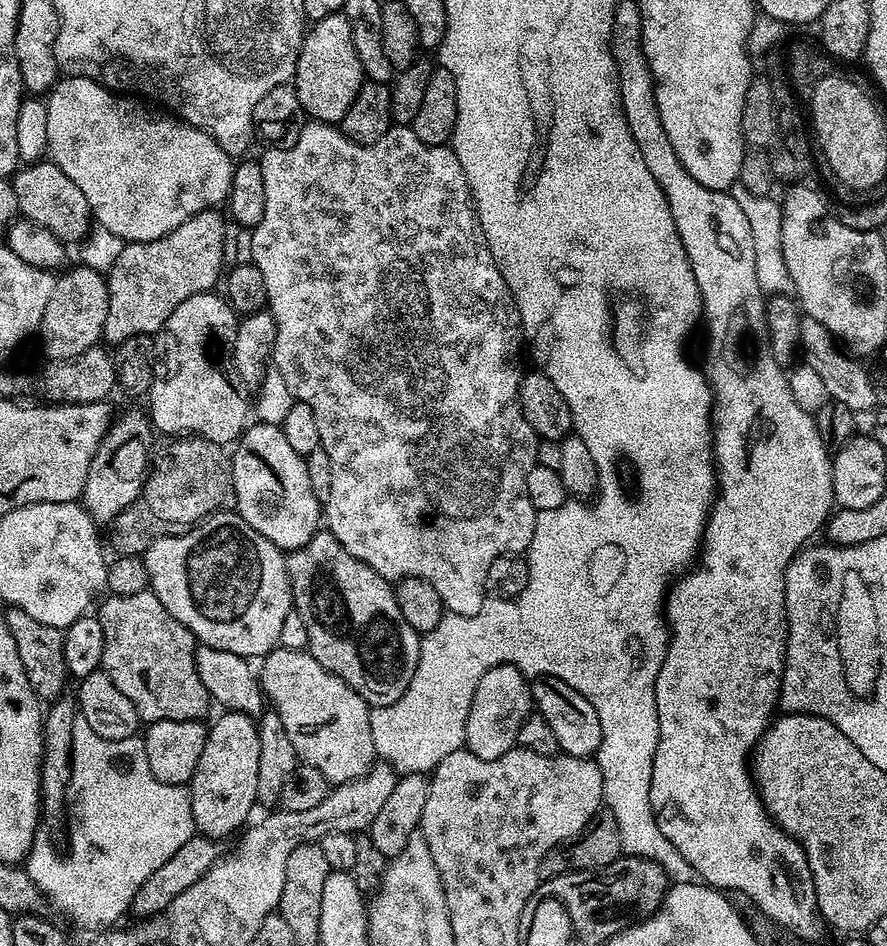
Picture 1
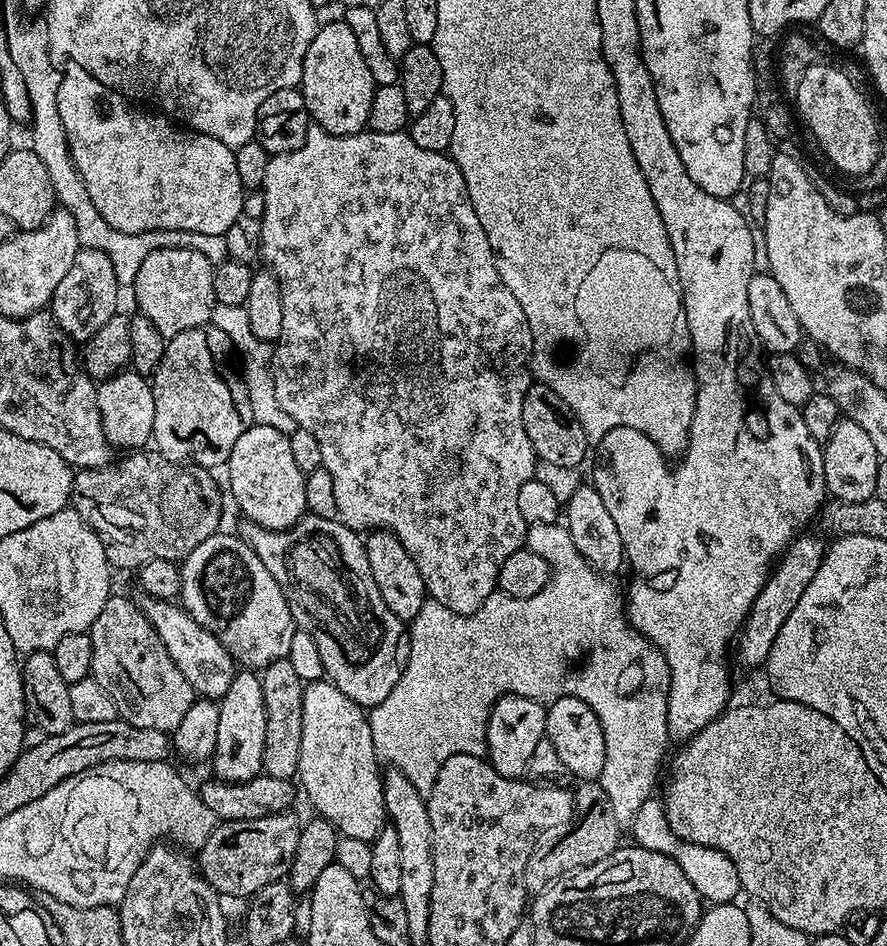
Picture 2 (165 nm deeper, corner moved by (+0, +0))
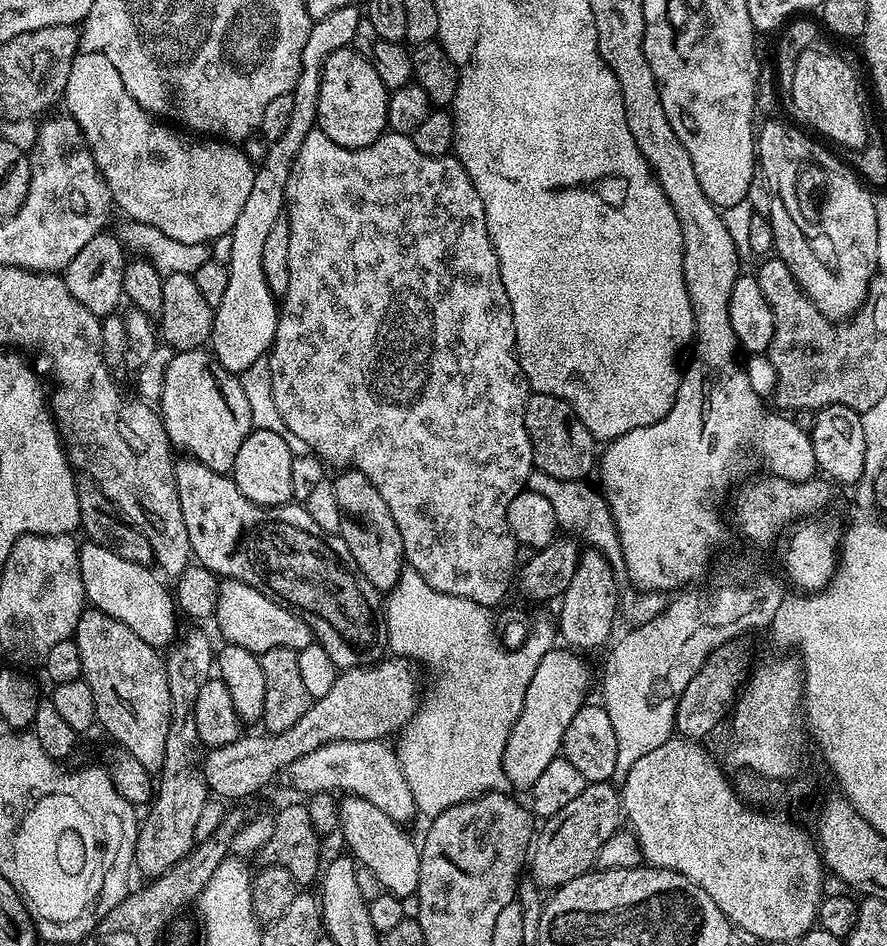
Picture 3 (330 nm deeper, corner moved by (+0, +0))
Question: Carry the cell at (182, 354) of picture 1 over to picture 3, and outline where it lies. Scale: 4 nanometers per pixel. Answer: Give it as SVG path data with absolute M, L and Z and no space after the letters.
M207 347L175 353L166 366L165 388L158 401L158 411L173 449L180 451L181 448L184 451L181 453L210 466L210 470L228 474L248 435L236 426L224 382L216 374L215 361Z

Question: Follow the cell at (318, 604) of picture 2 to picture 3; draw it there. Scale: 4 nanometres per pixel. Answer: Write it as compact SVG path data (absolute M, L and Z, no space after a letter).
M191 458L180 459L175 461L178 502L182 502L182 518L186 522L186 534L190 538L192 555L202 567L209 568L211 572L216 573L217 577L246 582L246 586L254 586L262 594L273 597L281 604L291 608L301 620L308 623L315 643L321 644L326 650L326 654L330 654L330 662L334 662L337 669L365 668L368 664L385 659L388 648L388 627L384 621L381 593L377 592L374 586L370 586L370 582L366 582L362 570L358 570L358 562L354 562L354 554L350 554L350 546L346 546L346 542L339 534L322 530L322 526L318 526L318 522L314 522L314 518L310 518L310 514L299 503L289 502L280 504L277 508L264 508L260 504L250 502L250 498L246 498L246 494L242 494L242 490L238 490L231 475L210 470L210 466Z

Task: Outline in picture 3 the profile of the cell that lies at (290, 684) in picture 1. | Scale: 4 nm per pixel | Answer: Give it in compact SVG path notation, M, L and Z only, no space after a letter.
M345 795L340 800L340 826L339 835L344 835L344 840L348 843L347 851L359 867L371 870L378 877L378 882L382 882L384 892L390 896L399 896L401 898L415 897L418 890L418 870L420 869L420 850L417 841L412 841L407 836L405 825L394 822L390 818L386 818L386 814L382 814L382 810L378 810L378 806L374 806L370 802L366 802L357 796Z

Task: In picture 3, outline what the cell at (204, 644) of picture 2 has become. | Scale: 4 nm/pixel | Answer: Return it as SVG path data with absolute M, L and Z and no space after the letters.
M84 542L79 549L85 601L91 607L110 614L110 618L118 618L118 622L130 626L130 630L134 630L134 634L150 647L167 649L178 636L178 609L169 589L168 592L164 589L165 581L149 565L130 562L130 558L118 558L114 550L101 544Z

